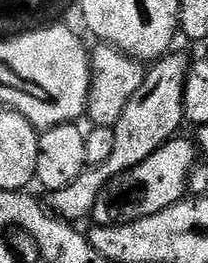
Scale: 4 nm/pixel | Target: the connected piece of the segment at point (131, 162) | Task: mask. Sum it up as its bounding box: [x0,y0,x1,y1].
[49,51,189,223]

